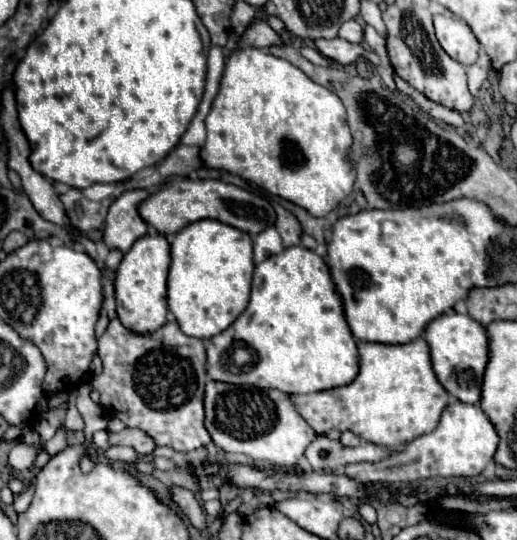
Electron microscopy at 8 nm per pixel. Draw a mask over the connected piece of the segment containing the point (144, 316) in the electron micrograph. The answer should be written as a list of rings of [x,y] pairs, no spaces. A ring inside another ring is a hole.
[[[144,235],[124,255],[116,269],[114,297],[120,323],[134,333],[150,333],[166,323],[166,275],[170,267],[170,245],[164,235]]]

